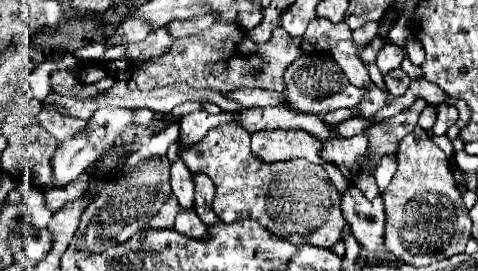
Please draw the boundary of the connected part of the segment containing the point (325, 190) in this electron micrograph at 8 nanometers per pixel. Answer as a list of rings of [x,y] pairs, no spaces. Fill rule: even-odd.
[[[225,124],[211,128],[203,138],[201,152],[197,144],[187,144],[181,150],[181,160],[189,166],[191,172],[201,172],[211,176],[211,180],[217,180],[213,212],[223,222],[253,218],[261,222],[261,226],[269,228],[275,236],[293,244],[329,248],[341,238],[345,216],[341,212],[341,194],[333,182],[327,176],[319,176],[313,168],[295,168],[295,164],[309,164],[303,158],[273,164],[257,160],[249,148],[249,132],[241,126]]]

